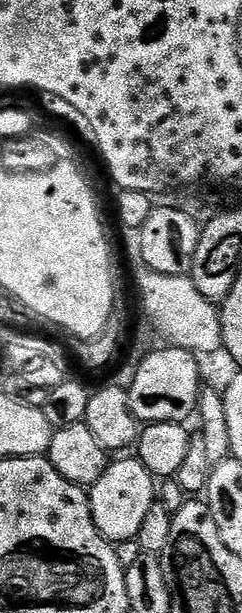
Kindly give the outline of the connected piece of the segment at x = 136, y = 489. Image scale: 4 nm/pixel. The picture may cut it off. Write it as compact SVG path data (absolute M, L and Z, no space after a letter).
M136 456L119 458L122 458L119 462L111 461L107 465L106 471L100 476L100 480L96 480L88 490L94 527L111 544L133 543L140 532L140 524L144 524L148 512L156 504L156 498L154 498L156 479L154 475L148 472L148 468Z

